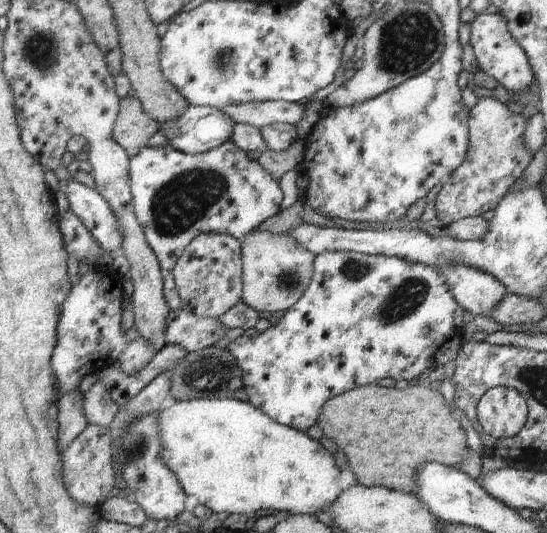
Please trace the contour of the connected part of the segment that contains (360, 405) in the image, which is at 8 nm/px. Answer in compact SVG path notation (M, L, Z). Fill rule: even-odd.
M427 383L404 389L372 384L328 399L317 425L346 454L350 471L360 485L415 494L419 467L438 463L459 468L466 460L469 447L458 414Z

